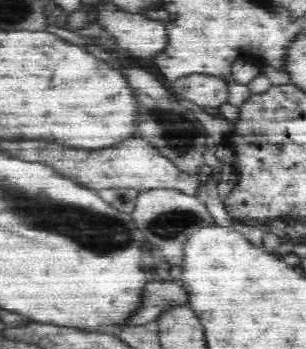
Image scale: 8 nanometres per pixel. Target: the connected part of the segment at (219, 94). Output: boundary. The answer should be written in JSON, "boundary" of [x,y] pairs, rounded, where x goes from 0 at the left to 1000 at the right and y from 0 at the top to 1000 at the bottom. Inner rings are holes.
{"boundary":[[[627,212],[556,229],[549,249],[582,278],[601,278],[650,304],[709,307],[742,289],[742,241],[703,218]]]}

